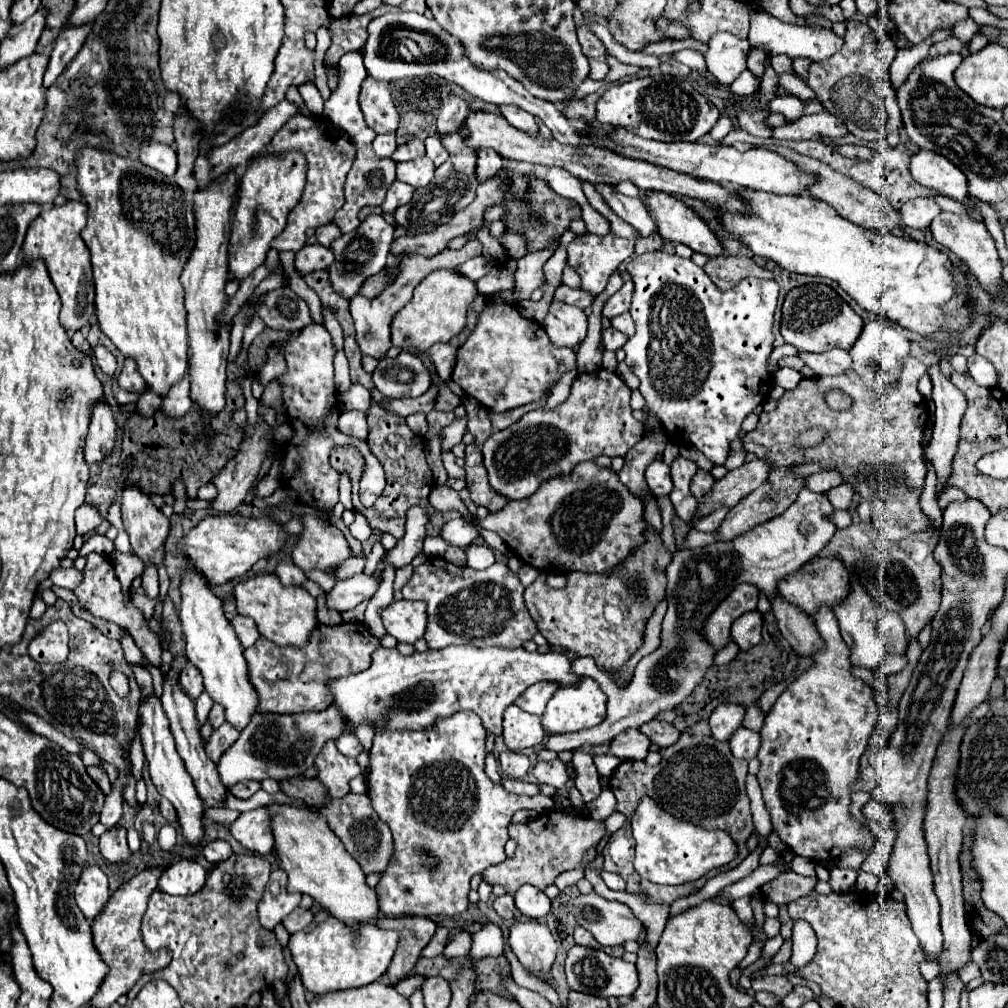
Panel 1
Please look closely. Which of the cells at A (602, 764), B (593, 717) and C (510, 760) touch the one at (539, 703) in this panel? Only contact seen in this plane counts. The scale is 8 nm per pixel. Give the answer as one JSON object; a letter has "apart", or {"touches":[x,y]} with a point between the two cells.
{"A":"apart","B":{"touches":[548,701]},"C":"apart"}

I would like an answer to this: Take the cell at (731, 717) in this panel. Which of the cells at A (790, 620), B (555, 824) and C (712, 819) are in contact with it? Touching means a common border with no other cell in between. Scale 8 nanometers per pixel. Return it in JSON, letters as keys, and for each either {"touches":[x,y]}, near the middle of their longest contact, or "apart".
{"A":"apart","B":"apart","C":{"touches":[712,735]}}

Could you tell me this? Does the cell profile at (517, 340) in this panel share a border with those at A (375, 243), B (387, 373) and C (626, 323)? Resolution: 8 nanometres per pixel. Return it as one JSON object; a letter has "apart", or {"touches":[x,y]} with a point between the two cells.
{"A":"apart","B":"apart","C":"apart"}

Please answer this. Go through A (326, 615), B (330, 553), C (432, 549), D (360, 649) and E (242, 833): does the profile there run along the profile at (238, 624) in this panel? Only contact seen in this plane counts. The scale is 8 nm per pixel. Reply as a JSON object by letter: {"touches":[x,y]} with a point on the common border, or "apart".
{"A":"apart","B":"apart","C":"apart","D":{"touches":[254,643]},"E":"apart"}

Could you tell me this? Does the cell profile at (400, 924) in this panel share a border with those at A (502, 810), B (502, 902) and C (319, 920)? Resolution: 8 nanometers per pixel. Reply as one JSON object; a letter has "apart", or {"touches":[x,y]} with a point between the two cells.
{"A":{"touches":[406,915]},"B":"apart","C":{"touches":[397,943]}}

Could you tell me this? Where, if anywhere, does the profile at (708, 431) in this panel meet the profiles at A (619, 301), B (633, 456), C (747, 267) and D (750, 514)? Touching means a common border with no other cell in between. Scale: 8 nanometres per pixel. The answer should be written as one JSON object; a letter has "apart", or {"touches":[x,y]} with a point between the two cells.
{"A":{"touches":[632,292]},"B":{"touches":[666,435]},"C":{"touches":[735,284]},"D":"apart"}

